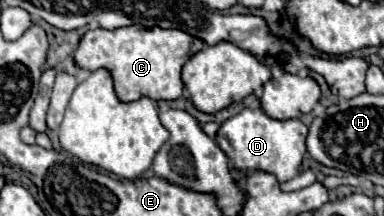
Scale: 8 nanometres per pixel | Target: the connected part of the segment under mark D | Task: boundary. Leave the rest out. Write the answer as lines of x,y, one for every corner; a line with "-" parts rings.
244,108
240,114
228,118
216,136
218,146
234,162
238,170
264,170
286,182
300,172
300,164
306,154
308,128
300,120
274,120
266,116
260,108

